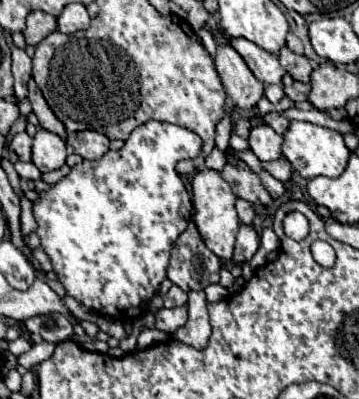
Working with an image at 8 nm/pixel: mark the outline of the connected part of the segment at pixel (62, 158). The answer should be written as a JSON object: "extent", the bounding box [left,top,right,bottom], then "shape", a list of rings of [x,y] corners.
{"extent":[32,130,66,172],"shape":[[[38,130],[34,136],[34,146],[32,146],[32,162],[40,172],[50,172],[58,170],[66,164],[66,144],[60,136],[48,132],[48,130]]]}

